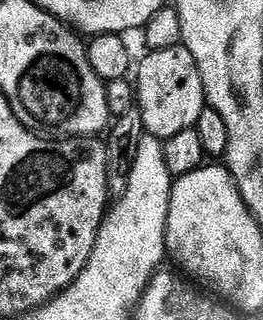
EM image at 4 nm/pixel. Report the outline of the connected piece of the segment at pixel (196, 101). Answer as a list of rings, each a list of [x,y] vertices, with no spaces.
[[[183,44],[172,45],[167,50],[154,50],[145,55],[140,75],[134,79],[134,89],[138,95],[138,116],[140,114],[144,121],[143,129],[161,140],[193,129],[206,108],[202,76],[194,56]]]

